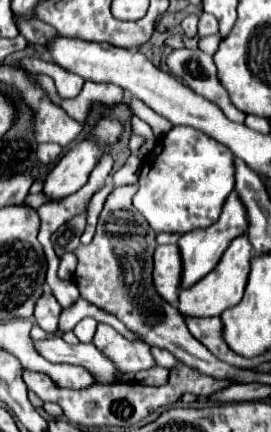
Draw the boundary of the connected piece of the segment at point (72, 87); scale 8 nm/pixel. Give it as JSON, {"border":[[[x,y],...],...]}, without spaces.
{"border":[[[20,59],[18,65],[26,71],[32,71],[32,73],[40,73],[40,75],[50,75],[54,81],[56,81],[56,87],[58,87],[58,93],[62,97],[76,97],[84,85],[84,79],[62,69],[60,65],[56,63],[46,63],[46,61],[40,61],[40,59]]]}

